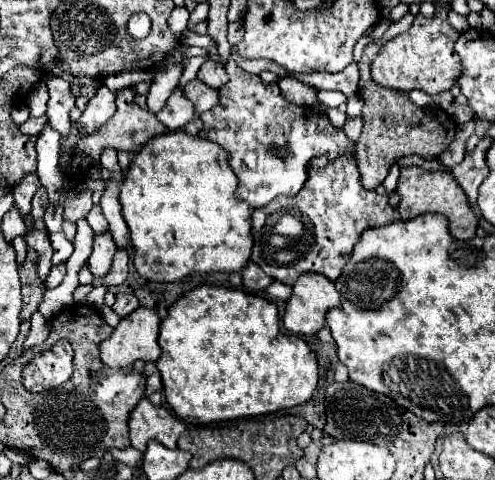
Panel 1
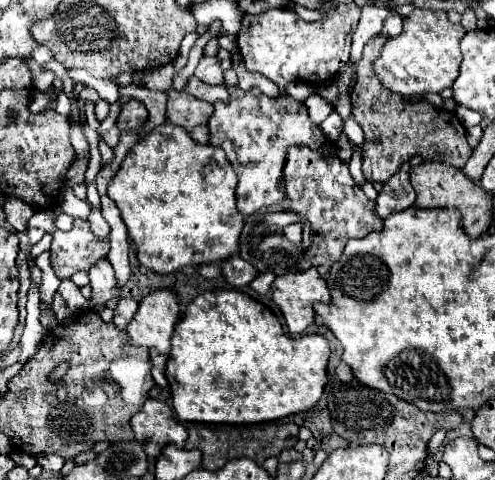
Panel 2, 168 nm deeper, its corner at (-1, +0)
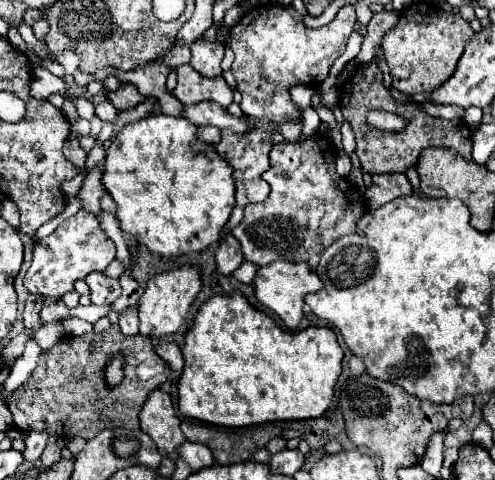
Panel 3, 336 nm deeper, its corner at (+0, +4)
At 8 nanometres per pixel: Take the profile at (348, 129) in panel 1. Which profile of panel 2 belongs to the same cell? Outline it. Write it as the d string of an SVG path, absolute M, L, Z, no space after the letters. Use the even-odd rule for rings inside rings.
M355 147L355 151L353 151L353 157L351 157L351 161L349 161L349 171L351 171L351 175L355 177L355 181L365 183L365 177L363 177L363 173L361 173L361 149L359 149L359 147Z

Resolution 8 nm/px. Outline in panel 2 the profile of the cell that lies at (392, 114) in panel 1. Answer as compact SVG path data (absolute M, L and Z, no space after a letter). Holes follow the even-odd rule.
M385 35L373 37L365 49L363 57L357 65L357 83L351 91L351 107L357 123L365 131L363 143L363 175L367 181L385 183L391 175L407 163L411 157L419 155L425 161L445 161L453 167L461 167L471 157L471 147L467 143L467 131L463 123L453 115L441 109L431 107L427 101L407 103L401 95L385 89L377 75L373 73L373 61L379 57Z

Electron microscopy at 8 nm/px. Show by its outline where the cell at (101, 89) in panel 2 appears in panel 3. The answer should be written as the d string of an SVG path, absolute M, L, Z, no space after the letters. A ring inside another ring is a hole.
M104 99L104 101L98 103L98 107L96 107L96 115L100 117L102 123L114 123L114 119L116 119L116 109L114 109L114 105L110 105L108 99Z

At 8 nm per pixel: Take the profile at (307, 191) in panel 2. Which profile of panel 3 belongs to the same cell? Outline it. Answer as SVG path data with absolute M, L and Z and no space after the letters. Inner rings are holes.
M314 135L302 145L286 143L272 147L270 169L262 173L262 179L272 187L272 191L264 203L246 205L244 219L238 227L232 229L234 237L238 237L242 245L244 259L252 261L258 267L276 259L304 261L310 269L314 269L318 265L320 255L326 247L332 245L332 241L350 233L358 233L356 223L366 211L364 197L346 179L342 181L342 177L336 173L334 159L334 145L322 135ZM276 221L292 223L288 225L290 235L294 237L294 247L288 247L290 253L282 253L282 239L286 235L282 233L282 225L268 225ZM252 237L260 246L255 244Z

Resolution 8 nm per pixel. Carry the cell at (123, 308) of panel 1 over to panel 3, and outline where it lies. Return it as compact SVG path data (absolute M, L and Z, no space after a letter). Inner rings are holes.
M122 313L120 319L118 319L118 325L120 325L120 331L124 335L138 335L138 313Z

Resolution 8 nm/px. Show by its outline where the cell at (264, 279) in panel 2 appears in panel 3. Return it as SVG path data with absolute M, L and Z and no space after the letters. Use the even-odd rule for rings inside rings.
M242 261L240 269L236 269L236 271L232 273L232 277L238 279L238 281L242 281L242 283L252 283L256 271L258 271L258 267L256 267L254 263L250 263L250 261Z

